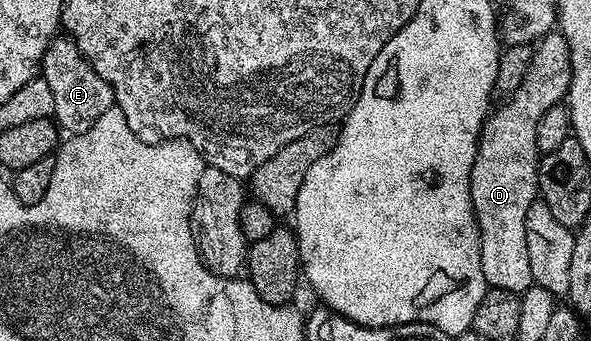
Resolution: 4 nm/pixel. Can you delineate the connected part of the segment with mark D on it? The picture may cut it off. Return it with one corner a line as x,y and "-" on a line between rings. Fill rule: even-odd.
554,29
548,35
537,40
533,47
533,56
527,67
522,84
504,101
502,107
494,106
485,117
481,136
477,139
475,165
471,165
471,205
479,225
481,238
481,264
483,277
489,287
507,289
518,293
534,286
531,277
531,261
527,257
527,209
538,202
537,164
539,152
536,145
536,126
547,109
560,104
568,96
571,85
571,57
567,41
561,32

